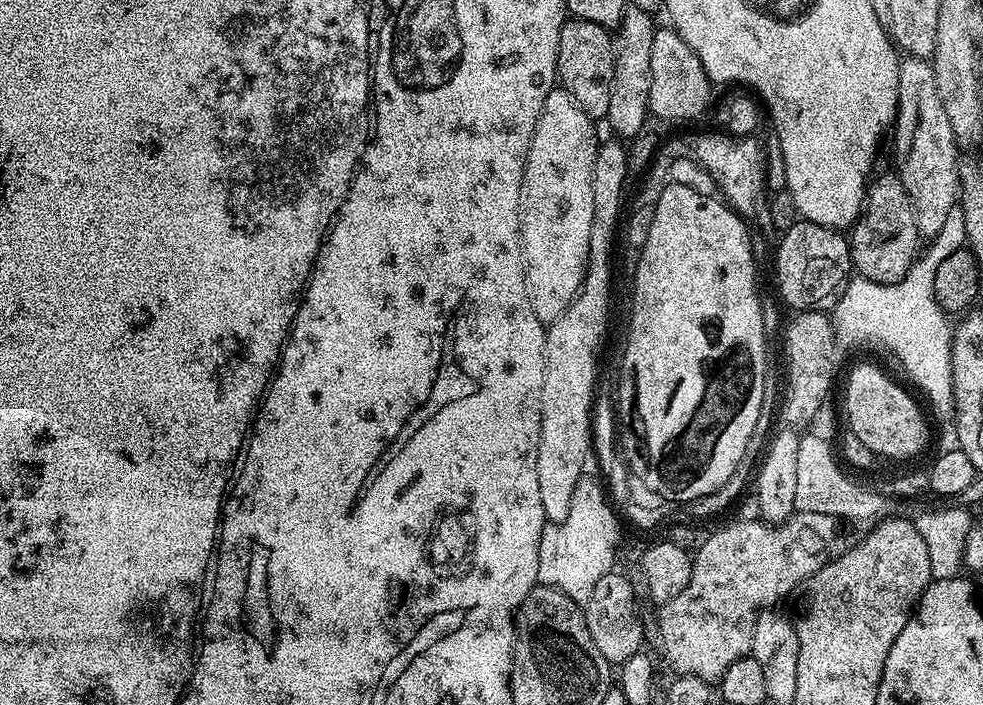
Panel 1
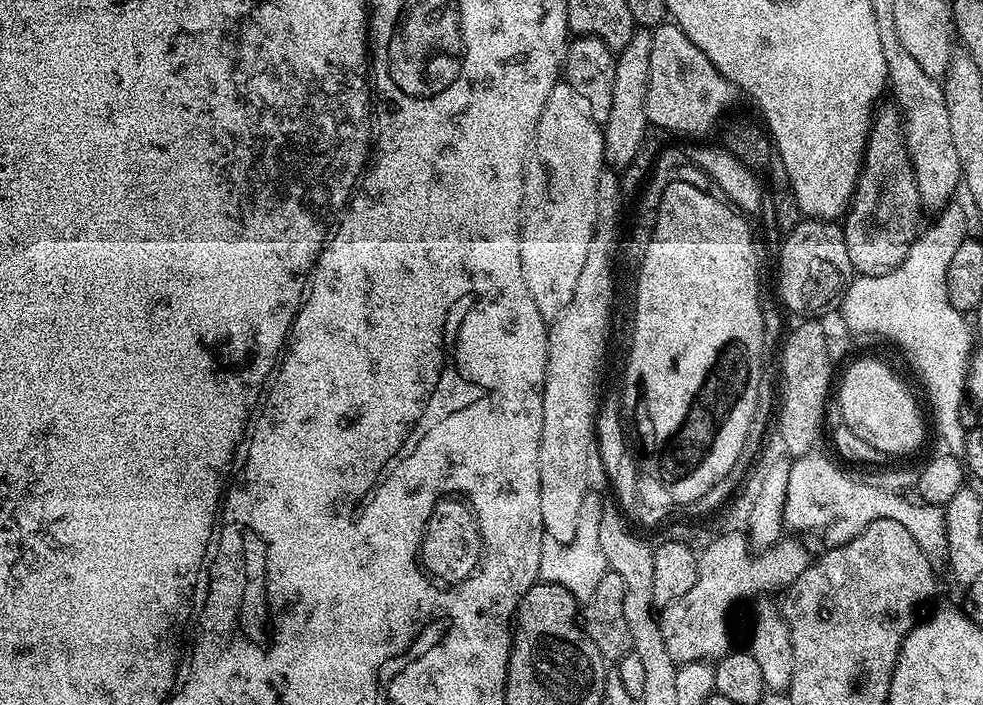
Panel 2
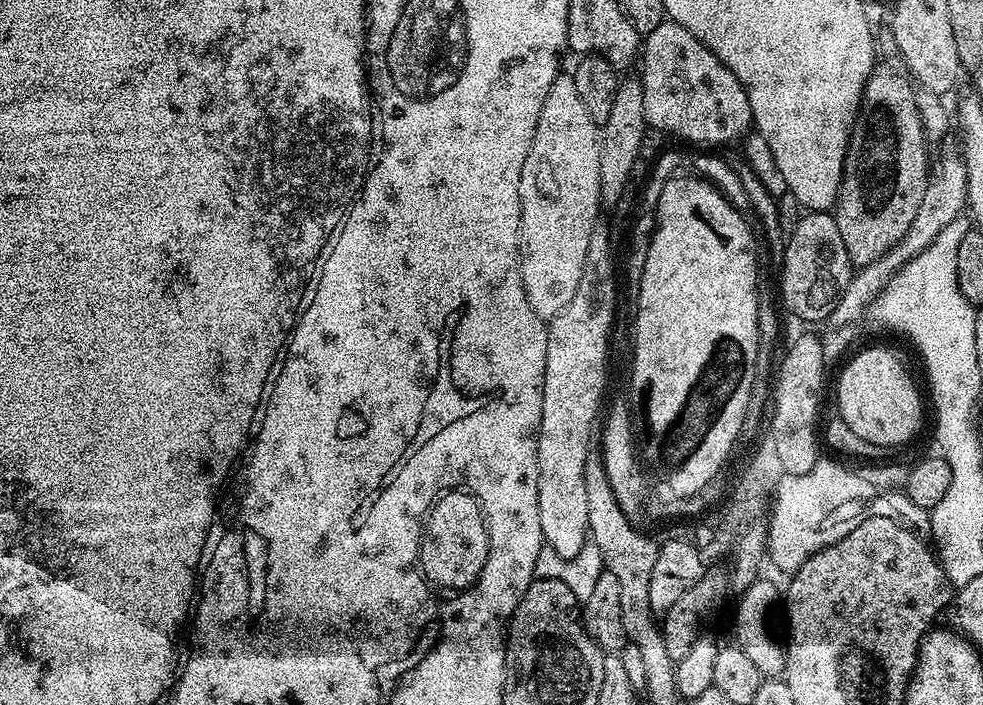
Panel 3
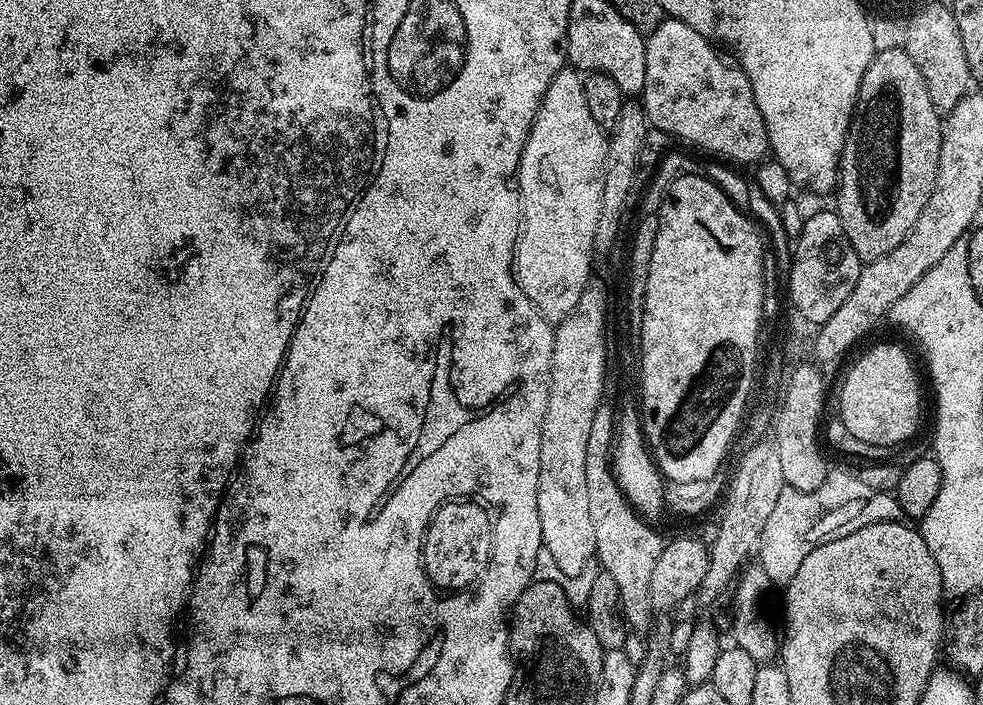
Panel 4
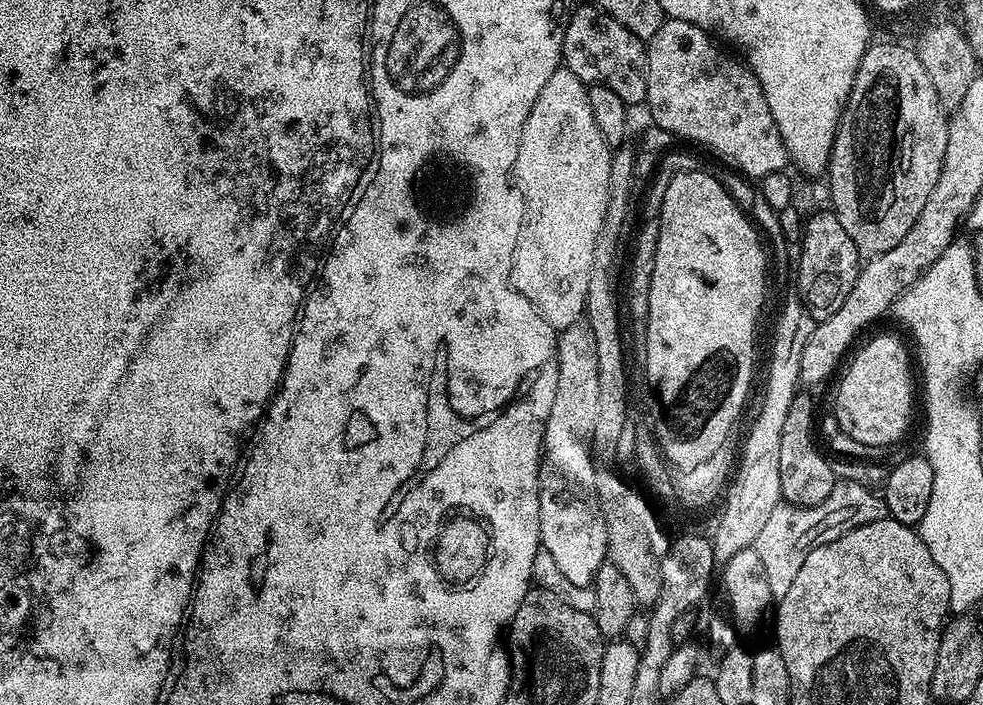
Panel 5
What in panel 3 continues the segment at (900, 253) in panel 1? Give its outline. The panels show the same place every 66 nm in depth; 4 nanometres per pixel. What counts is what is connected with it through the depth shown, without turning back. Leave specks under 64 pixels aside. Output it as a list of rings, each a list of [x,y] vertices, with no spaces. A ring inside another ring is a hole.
[[[877,67],[868,77],[860,100],[860,115],[848,141],[844,179],[834,215],[846,254],[850,254],[857,269],[882,258],[902,242],[910,222],[914,222],[914,214],[918,214],[918,206],[922,206],[922,194],[928,189],[930,141],[916,105],[917,89],[901,72]]]

